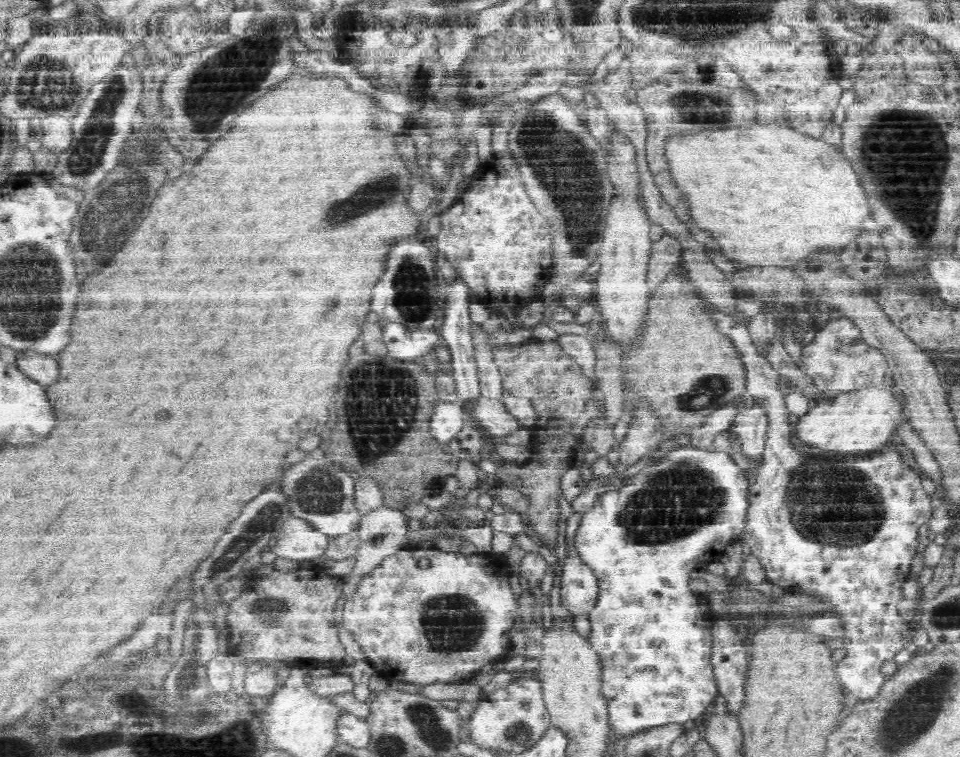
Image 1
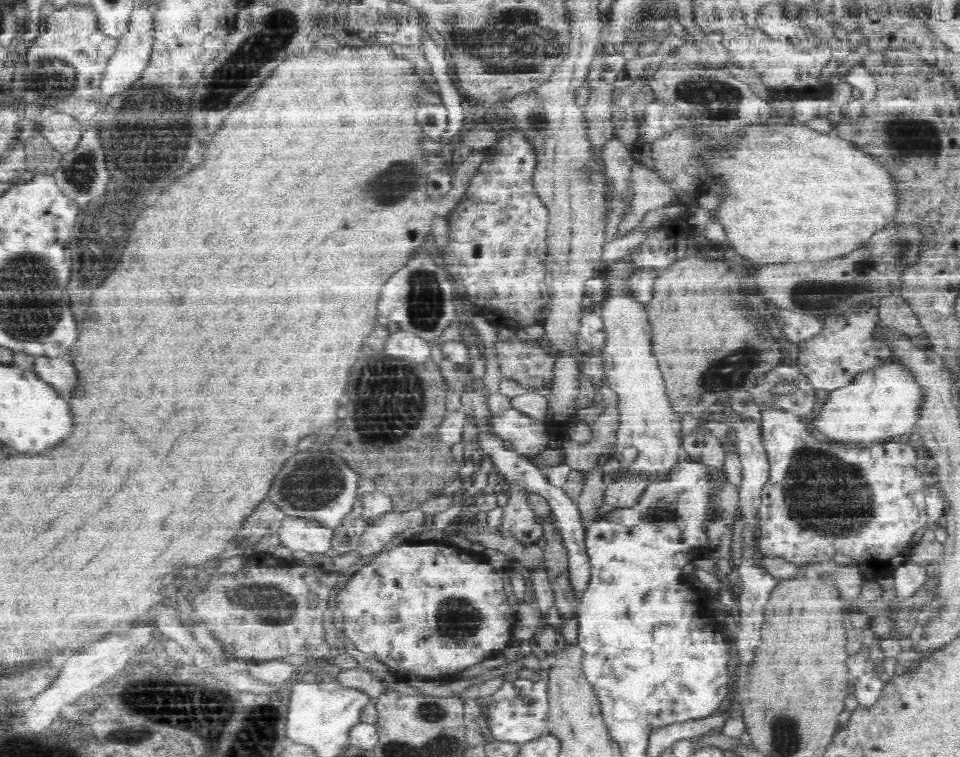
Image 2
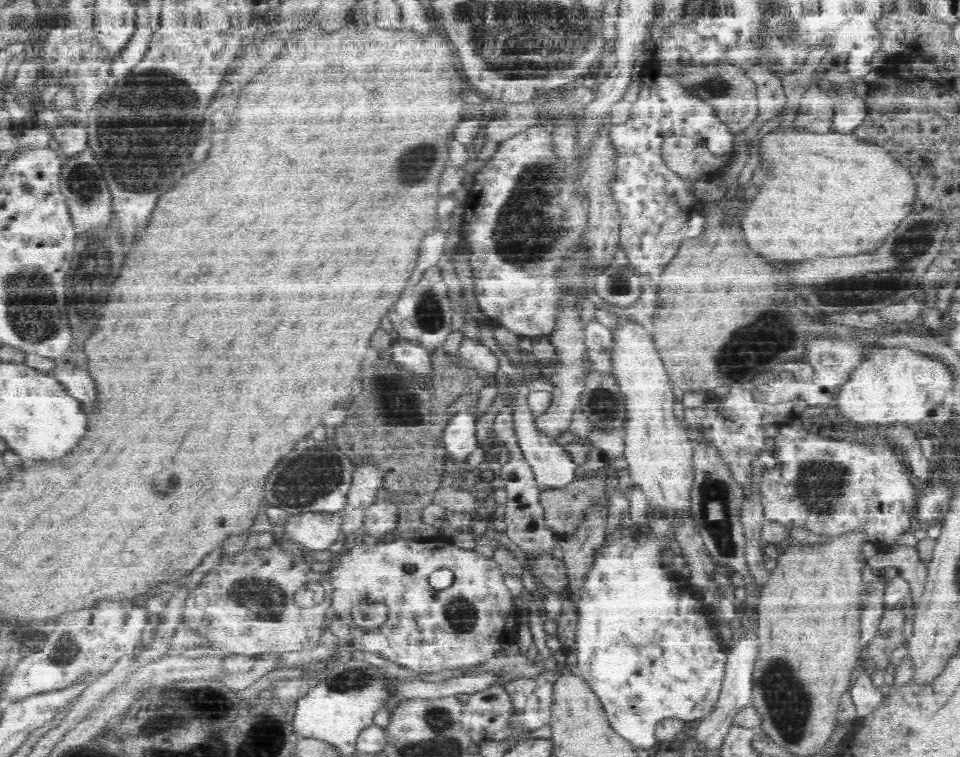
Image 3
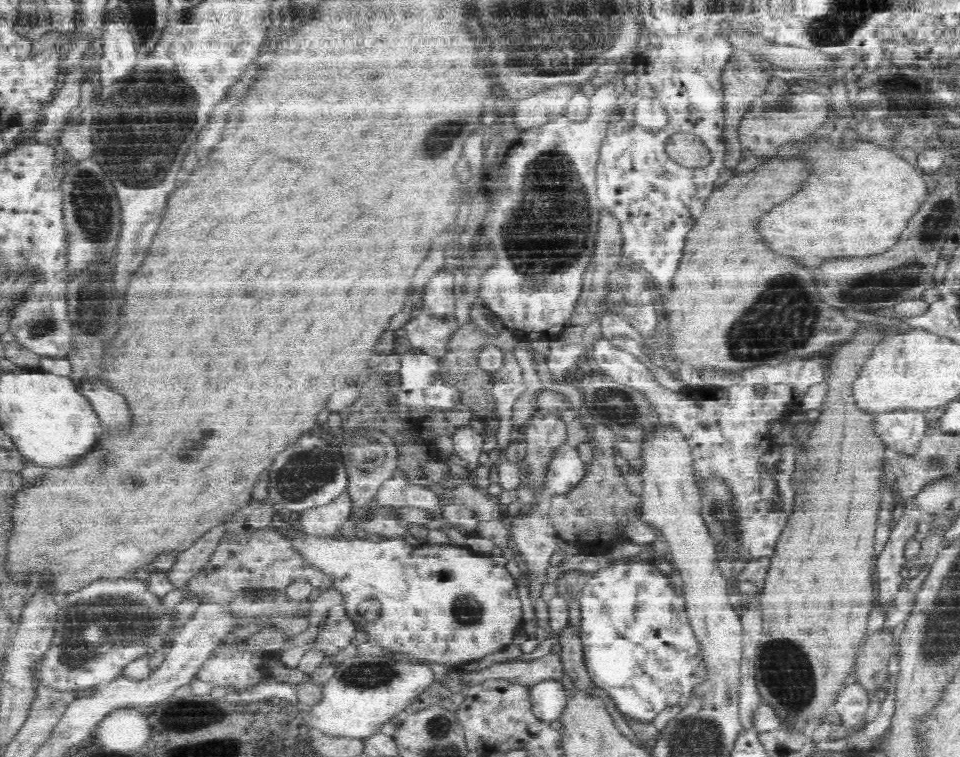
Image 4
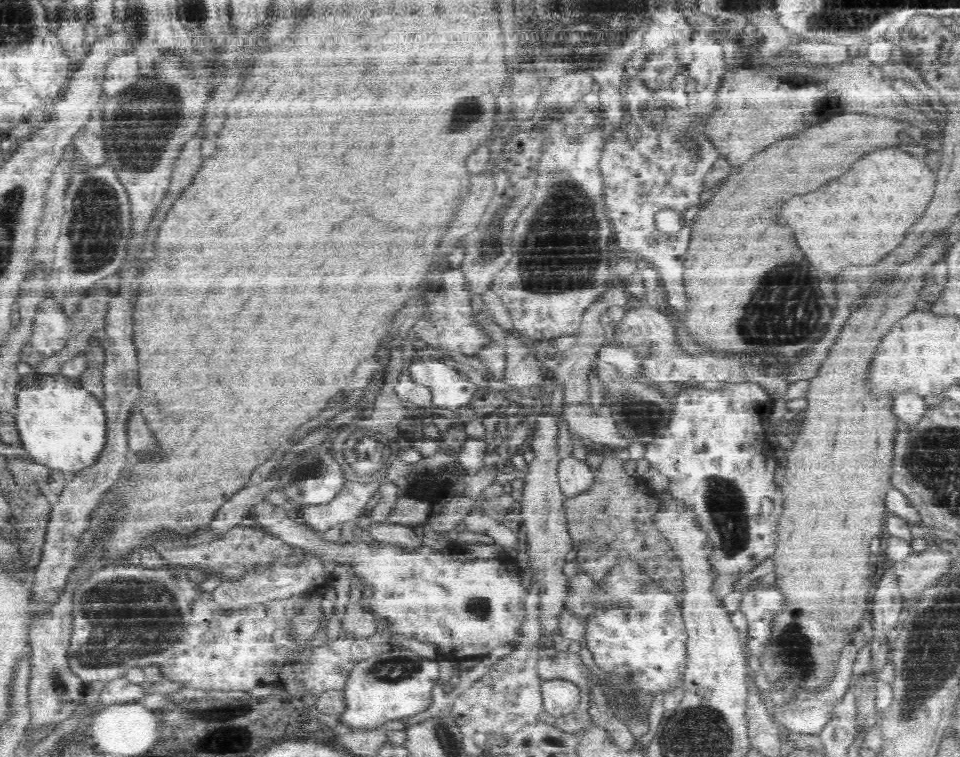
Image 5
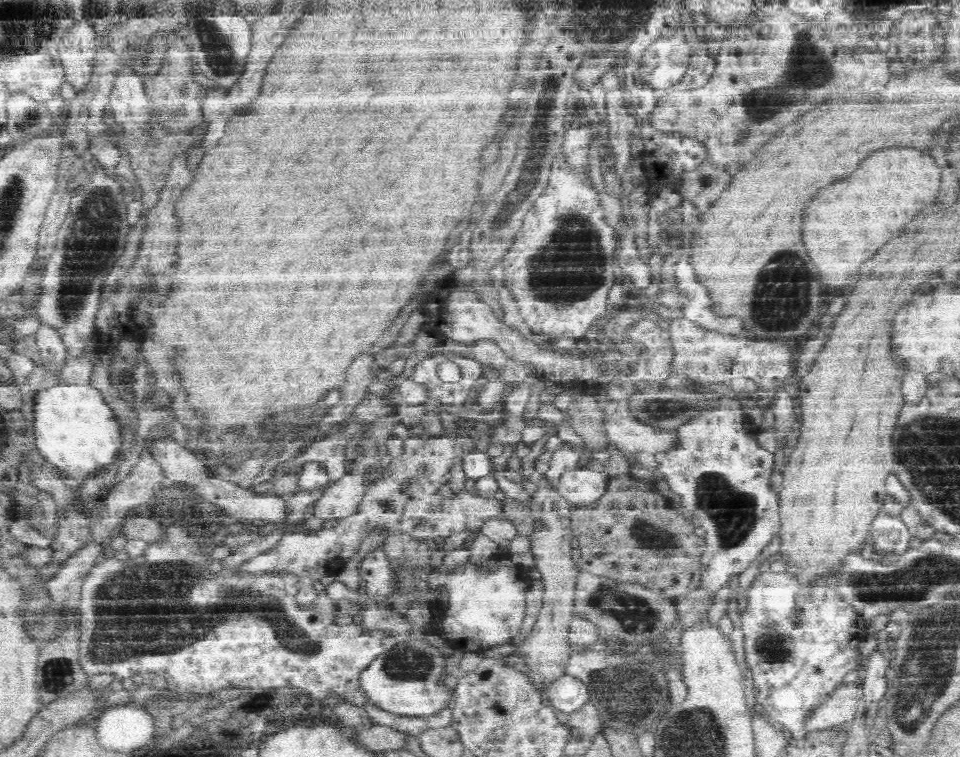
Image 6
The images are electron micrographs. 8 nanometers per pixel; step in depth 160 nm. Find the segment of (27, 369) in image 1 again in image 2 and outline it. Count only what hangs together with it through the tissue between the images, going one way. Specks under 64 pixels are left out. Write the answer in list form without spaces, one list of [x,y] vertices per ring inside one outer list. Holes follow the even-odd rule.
[[[37,357],[33,371],[40,375],[46,382],[56,386],[62,394],[72,394],[78,384],[78,372],[75,364],[67,358]]]

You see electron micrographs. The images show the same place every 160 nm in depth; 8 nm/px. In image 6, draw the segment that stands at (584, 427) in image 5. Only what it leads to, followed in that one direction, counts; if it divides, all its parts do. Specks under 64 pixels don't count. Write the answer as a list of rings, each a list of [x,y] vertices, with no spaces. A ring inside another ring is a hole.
[[[619,411],[607,415],[604,426],[610,442],[623,451],[649,452],[657,455],[674,451],[681,443],[677,429],[656,428]]]

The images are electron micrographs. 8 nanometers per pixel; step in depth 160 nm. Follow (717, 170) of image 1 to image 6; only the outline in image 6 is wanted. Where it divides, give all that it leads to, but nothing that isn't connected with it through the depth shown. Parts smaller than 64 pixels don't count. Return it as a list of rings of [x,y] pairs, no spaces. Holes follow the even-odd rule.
[[[884,148],[870,154],[850,178],[826,186],[820,198],[808,206],[808,218],[804,222],[804,242],[808,256],[812,256],[822,282],[832,286],[846,286],[856,282],[862,262],[870,260],[890,238],[902,230],[906,222],[910,222],[924,206],[928,206],[928,202],[938,196],[940,182],[942,172],[930,152],[924,154],[918,148]]]

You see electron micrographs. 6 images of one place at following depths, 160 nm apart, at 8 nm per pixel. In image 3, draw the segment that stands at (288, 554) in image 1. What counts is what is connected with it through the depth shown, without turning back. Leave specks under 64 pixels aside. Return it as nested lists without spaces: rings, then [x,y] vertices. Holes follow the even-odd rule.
[[[313,511],[289,515],[285,535],[310,551],[324,551],[342,536],[343,511]]]

